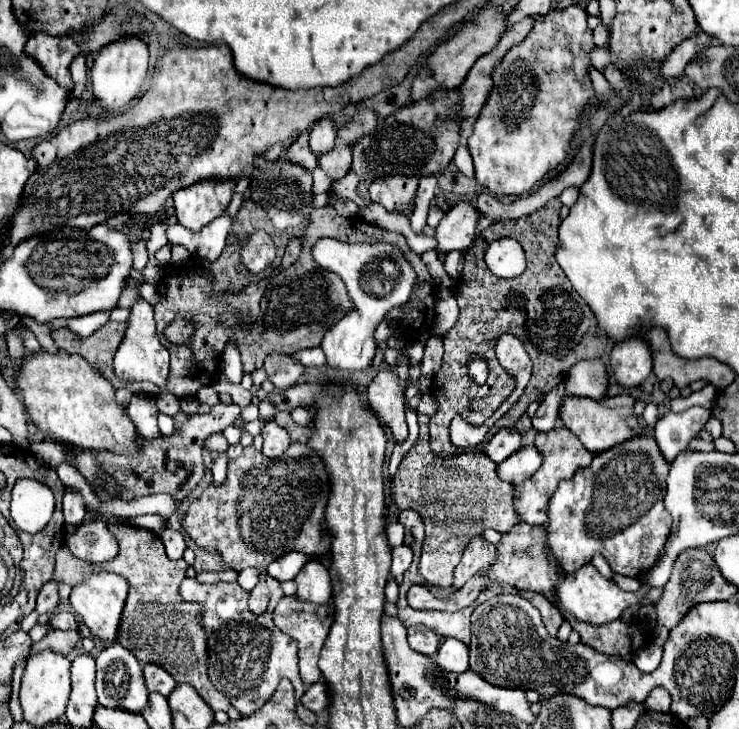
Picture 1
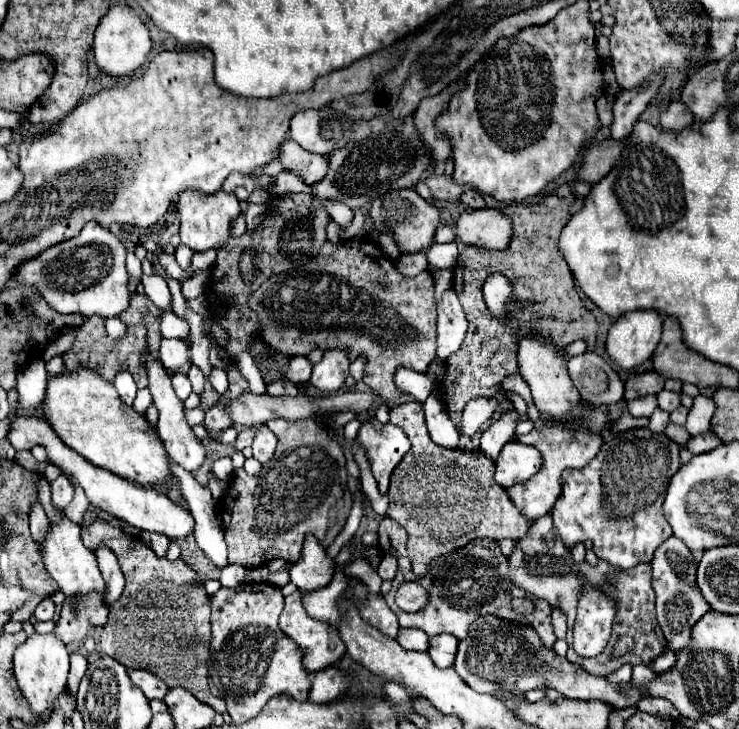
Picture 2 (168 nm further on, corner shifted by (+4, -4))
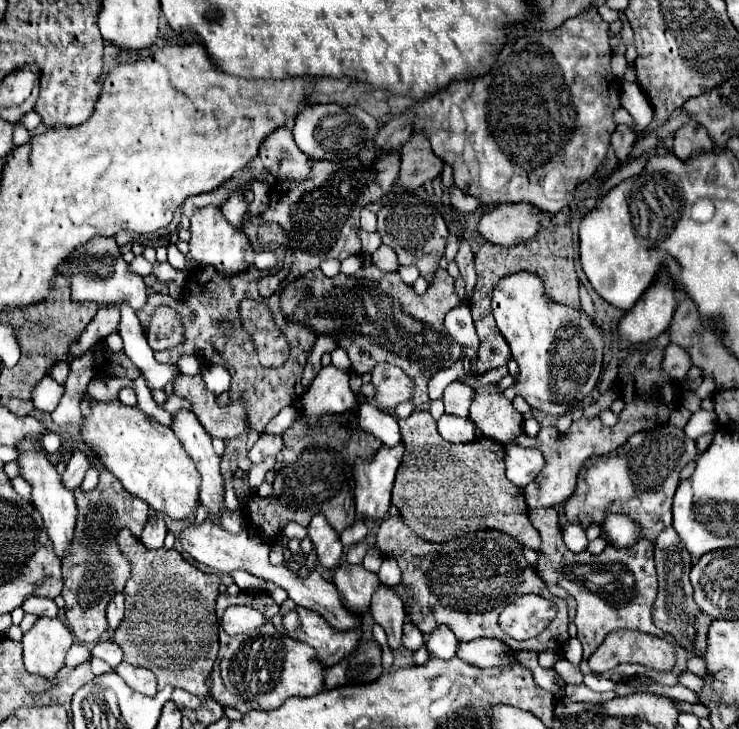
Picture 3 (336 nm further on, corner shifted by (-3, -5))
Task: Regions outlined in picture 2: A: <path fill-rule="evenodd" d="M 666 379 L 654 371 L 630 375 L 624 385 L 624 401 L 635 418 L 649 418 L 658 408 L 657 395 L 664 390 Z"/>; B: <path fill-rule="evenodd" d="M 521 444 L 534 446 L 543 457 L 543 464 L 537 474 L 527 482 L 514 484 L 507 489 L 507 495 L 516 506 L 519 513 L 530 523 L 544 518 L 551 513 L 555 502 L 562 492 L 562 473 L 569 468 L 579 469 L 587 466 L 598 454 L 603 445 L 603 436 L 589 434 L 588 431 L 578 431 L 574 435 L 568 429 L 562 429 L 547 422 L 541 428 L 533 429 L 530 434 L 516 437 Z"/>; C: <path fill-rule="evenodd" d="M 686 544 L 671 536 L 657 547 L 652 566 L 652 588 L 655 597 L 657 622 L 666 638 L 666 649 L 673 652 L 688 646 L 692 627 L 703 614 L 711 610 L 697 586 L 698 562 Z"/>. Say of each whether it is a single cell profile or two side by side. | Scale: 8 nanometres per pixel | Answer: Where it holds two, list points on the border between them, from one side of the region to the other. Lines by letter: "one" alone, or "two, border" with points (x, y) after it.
A: two, border (655, 395), (642, 395), (626, 402)
B: one
C: one

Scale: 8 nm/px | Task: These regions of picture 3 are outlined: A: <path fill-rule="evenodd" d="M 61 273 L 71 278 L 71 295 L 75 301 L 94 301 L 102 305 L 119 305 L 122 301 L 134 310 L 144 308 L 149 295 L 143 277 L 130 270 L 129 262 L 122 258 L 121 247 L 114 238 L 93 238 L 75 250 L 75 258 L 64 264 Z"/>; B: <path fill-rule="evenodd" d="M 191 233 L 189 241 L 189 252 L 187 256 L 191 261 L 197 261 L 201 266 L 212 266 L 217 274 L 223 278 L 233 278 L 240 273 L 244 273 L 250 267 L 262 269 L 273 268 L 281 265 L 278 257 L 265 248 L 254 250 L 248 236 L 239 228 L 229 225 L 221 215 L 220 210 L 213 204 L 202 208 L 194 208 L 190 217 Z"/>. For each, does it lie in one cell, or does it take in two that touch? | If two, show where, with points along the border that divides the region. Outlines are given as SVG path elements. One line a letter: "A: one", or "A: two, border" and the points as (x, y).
A: one
B: one

